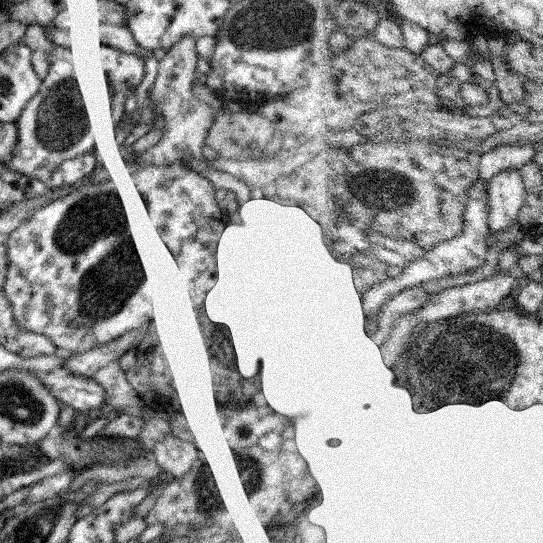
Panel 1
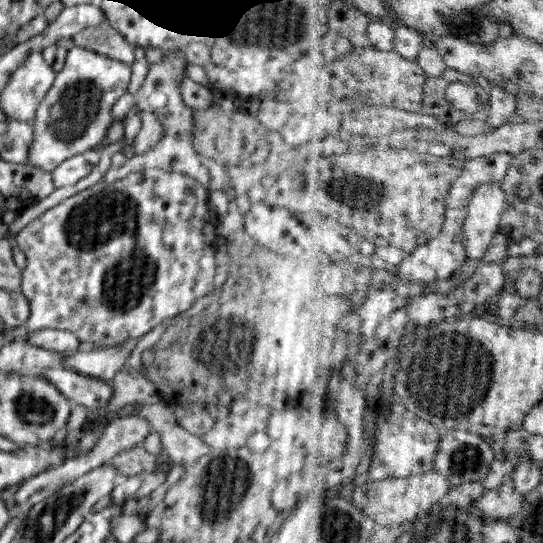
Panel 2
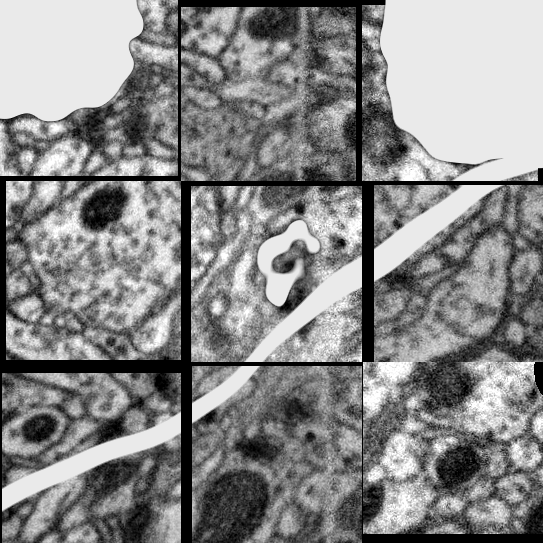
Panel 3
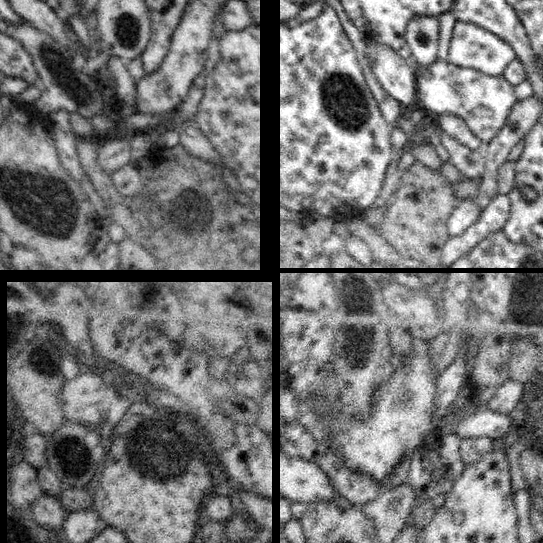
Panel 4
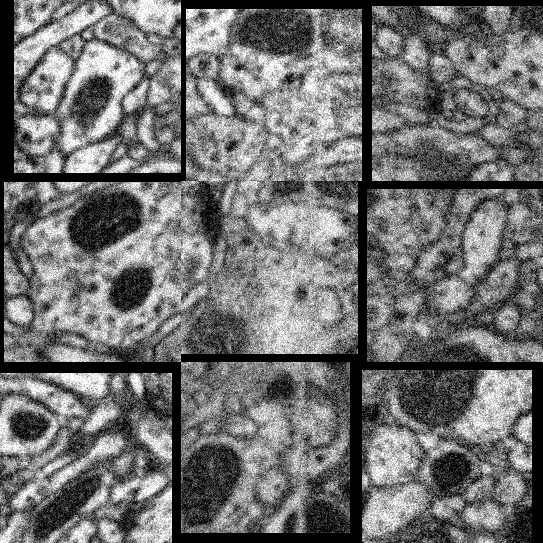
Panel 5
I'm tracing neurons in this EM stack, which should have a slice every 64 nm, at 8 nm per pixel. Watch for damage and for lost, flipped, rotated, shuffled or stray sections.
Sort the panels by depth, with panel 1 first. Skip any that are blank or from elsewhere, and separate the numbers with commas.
1, 2, 5, 4, 3

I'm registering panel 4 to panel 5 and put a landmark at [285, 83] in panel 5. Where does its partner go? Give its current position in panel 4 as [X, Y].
[476, 295]

